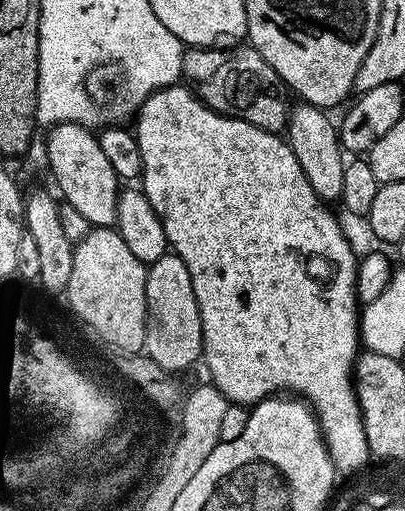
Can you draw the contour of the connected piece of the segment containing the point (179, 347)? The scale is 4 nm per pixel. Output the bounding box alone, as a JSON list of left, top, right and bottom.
[145,253,202,373]

